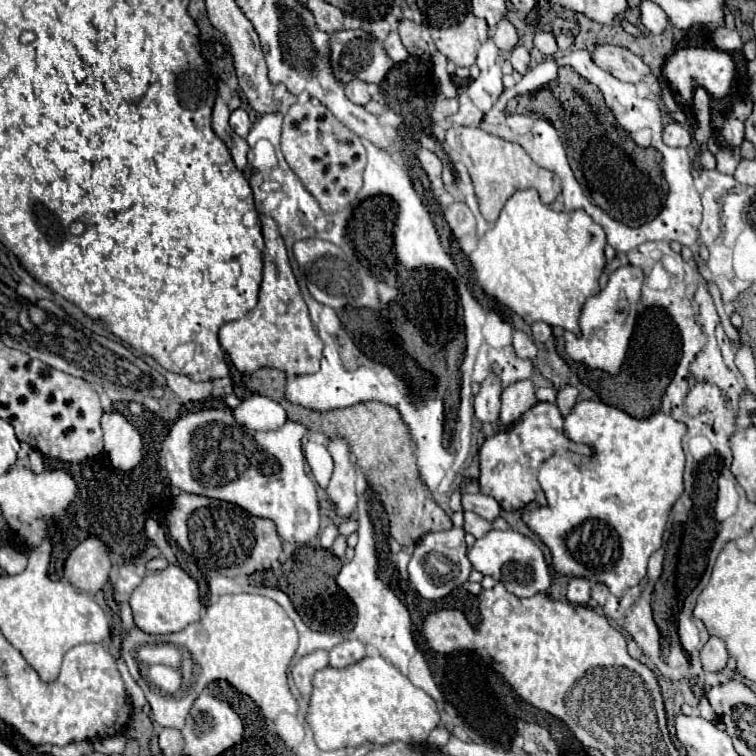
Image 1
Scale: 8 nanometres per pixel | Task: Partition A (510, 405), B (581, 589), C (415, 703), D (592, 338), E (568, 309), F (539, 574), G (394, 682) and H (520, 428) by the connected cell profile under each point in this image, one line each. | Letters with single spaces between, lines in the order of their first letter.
A
B
C G
D
E
F
H

